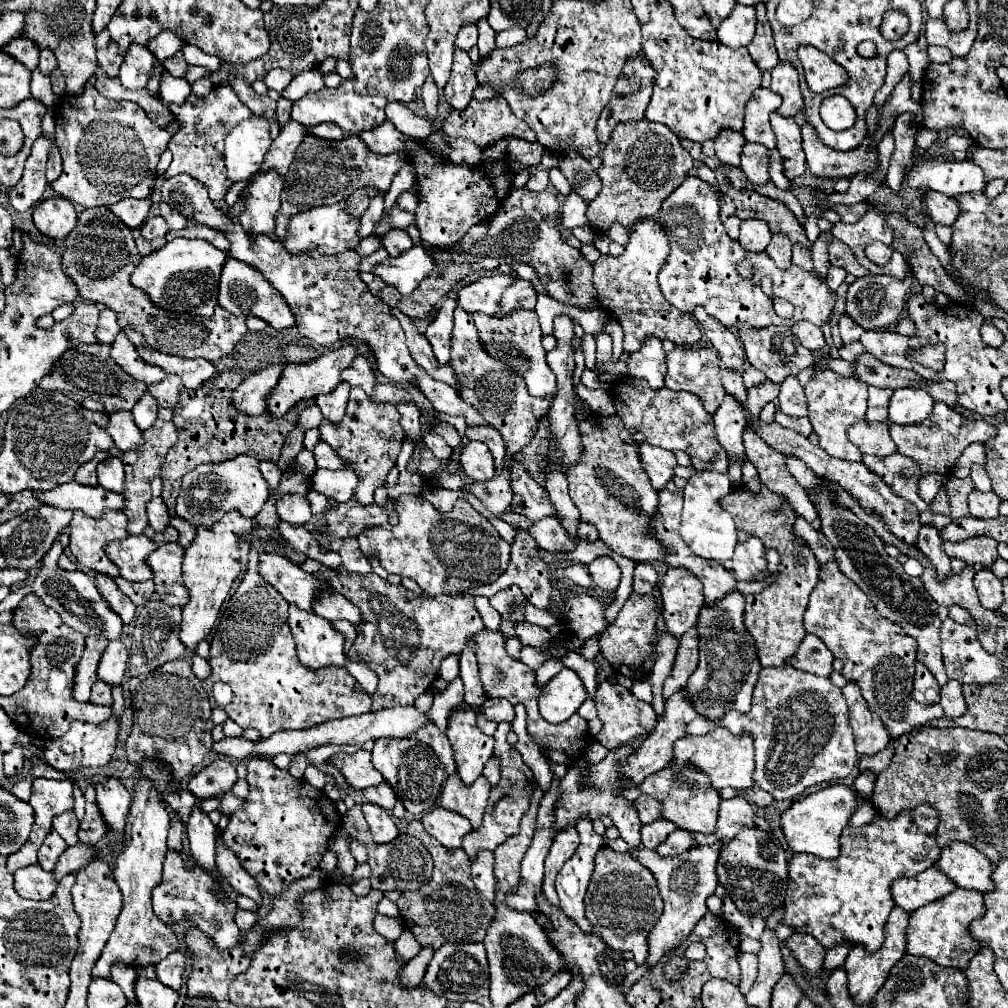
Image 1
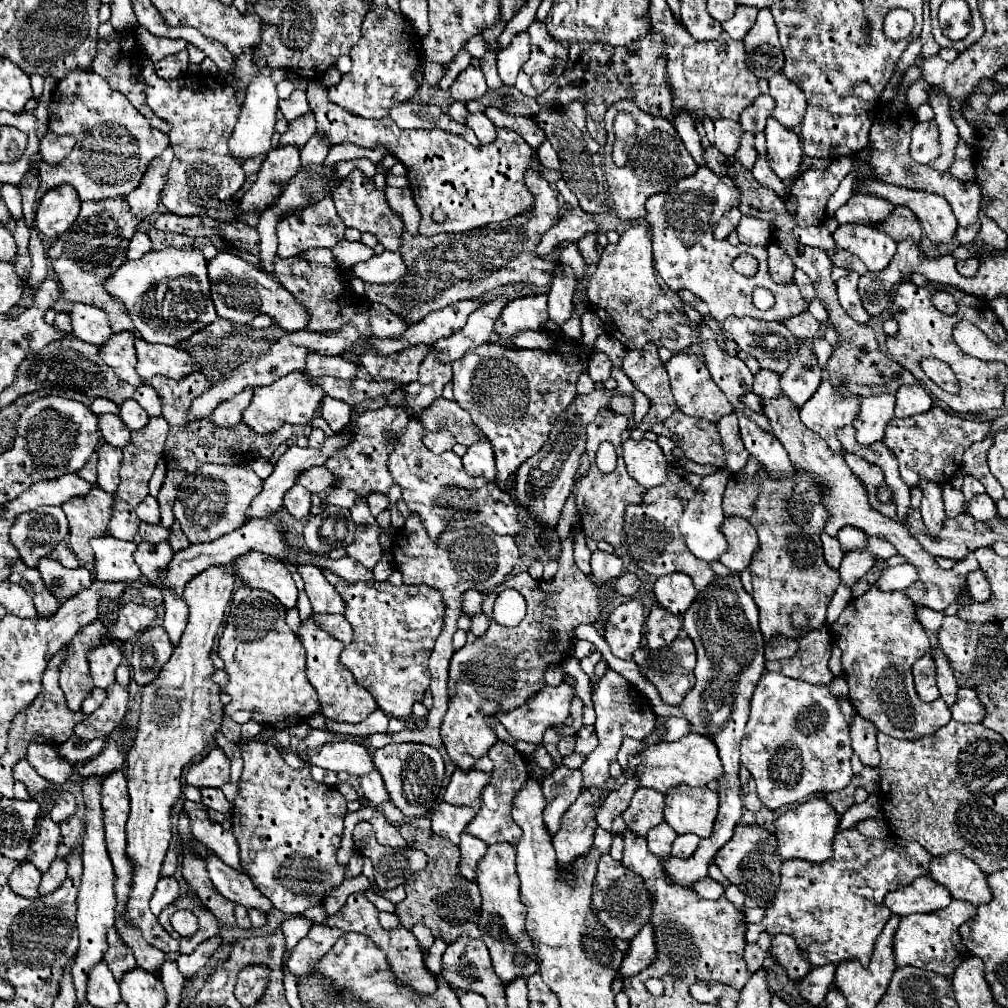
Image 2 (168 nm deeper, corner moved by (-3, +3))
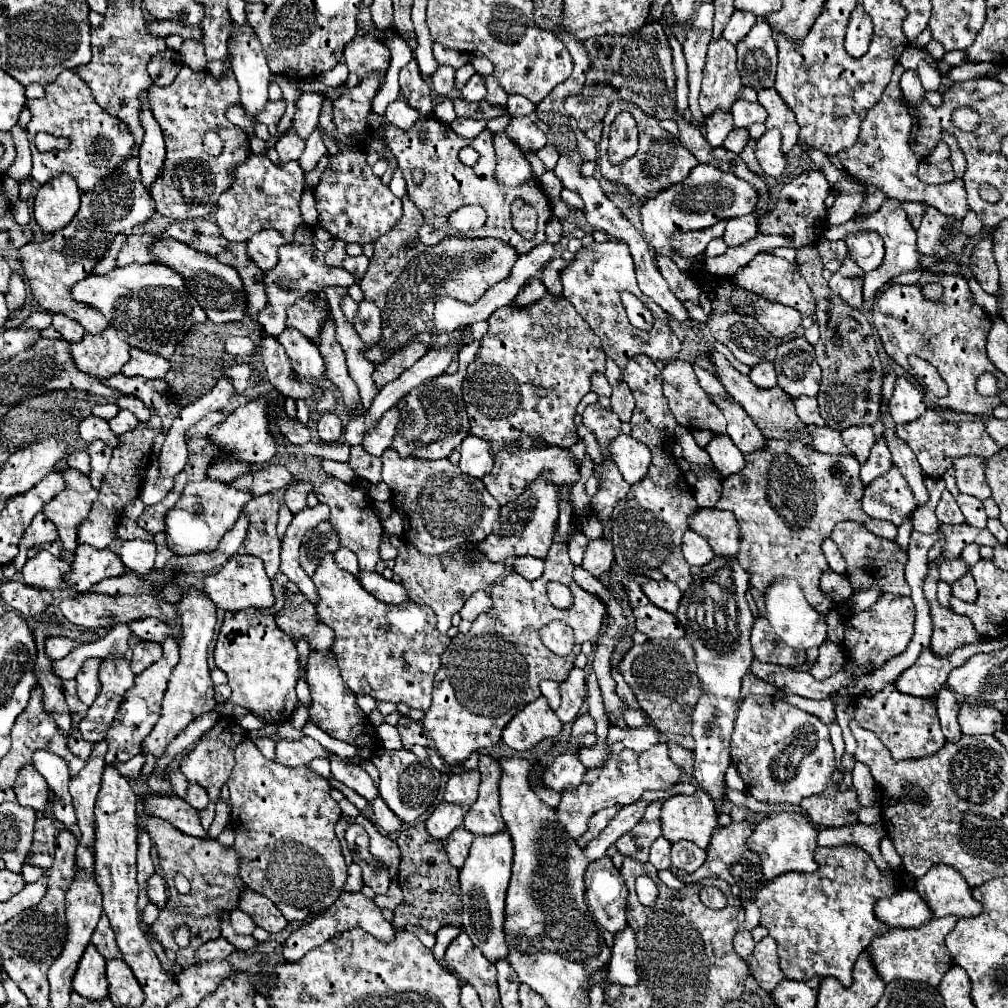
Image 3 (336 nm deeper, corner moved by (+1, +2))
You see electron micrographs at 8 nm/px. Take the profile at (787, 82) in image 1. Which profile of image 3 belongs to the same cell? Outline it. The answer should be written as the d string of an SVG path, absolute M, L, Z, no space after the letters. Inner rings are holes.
M766 88L758 92L758 102L768 110L766 128L778 128L782 132L782 150L790 152L790 148L798 142L800 126L794 118L794 112L782 102L782 96L774 88Z

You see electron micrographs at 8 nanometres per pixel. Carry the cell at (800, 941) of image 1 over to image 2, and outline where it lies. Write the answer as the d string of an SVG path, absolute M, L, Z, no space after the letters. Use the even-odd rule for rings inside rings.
M774 935L768 953L774 961L778 961L780 967L786 969L786 975L794 981L802 979L808 973L808 969L812 969L810 965L806 965L806 961L802 961L802 955L798 953L798 945L790 935Z

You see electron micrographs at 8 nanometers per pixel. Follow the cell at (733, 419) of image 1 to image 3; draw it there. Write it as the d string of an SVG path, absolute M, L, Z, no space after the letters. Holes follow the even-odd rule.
M716 434L706 446L712 464L720 470L722 478L740 472L744 468L744 454L736 448L728 434Z

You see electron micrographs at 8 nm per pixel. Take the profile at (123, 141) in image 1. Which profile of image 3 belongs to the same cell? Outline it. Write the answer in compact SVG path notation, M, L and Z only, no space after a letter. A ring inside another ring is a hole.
M74 70L62 72L52 84L46 86L46 96L40 100L28 100L28 106L32 110L32 120L28 124L28 138L32 146L32 178L38 184L46 184L58 174L70 174L76 180L80 192L90 192L96 182L118 170L120 164L130 158L130 150L134 150L134 138L128 126L122 120L106 114L106 110L98 108L90 88ZM38 132L68 136L72 144L66 152L40 152L34 144Z

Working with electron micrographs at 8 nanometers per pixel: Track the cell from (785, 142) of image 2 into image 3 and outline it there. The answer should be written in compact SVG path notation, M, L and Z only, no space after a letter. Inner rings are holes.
M766 130L756 142L756 158L768 176L780 176L786 168L786 156L780 150L778 130Z

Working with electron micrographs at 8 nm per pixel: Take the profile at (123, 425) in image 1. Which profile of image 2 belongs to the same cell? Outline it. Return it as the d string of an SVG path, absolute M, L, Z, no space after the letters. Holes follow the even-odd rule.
M102 415L98 419L98 431L102 439L114 447L126 447L130 441L130 431L122 425L118 415Z

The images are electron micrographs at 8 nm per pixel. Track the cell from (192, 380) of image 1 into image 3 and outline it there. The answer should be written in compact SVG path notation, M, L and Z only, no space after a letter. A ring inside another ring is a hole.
M130 348L130 360L124 364L122 374L124 376L144 376L144 378L164 378L170 370L170 360L142 352L138 348Z

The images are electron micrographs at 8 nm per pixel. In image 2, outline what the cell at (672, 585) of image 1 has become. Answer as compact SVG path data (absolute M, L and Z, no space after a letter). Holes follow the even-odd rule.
M670 573L654 583L654 595L666 611L680 617L692 605L696 589L690 577L686 577L684 573Z

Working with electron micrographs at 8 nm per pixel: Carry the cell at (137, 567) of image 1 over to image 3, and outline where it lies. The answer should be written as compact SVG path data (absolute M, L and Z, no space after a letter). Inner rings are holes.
M80 544L74 562L72 562L72 572L68 576L68 586L74 592L86 592L92 584L112 578L112 576L122 576L126 572L124 562L118 558L118 554L110 548L106 550L94 550L92 546Z

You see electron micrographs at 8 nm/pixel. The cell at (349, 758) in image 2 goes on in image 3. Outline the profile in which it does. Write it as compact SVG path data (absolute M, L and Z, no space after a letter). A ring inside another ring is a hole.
M280 738L276 742L276 762L296 768L296 766L308 766L314 758L332 758L336 756L332 750L326 750L320 746L314 738L300 738L300 740L284 740Z

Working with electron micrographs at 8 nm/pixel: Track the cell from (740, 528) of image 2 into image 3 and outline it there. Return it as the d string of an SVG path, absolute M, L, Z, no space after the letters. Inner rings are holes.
M700 508L690 518L690 528L710 540L716 556L736 558L740 546L740 530L734 514L718 508Z

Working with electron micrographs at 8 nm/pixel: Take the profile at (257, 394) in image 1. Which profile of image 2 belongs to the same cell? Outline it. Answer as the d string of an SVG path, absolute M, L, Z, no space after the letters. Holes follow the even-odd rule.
M246 389L246 393L240 393L238 397L224 401L222 405L218 405L218 409L214 409L210 423L214 427L232 427L238 425L238 417L242 417L242 409L246 409L246 405L250 405L250 397L252 397L252 389Z

